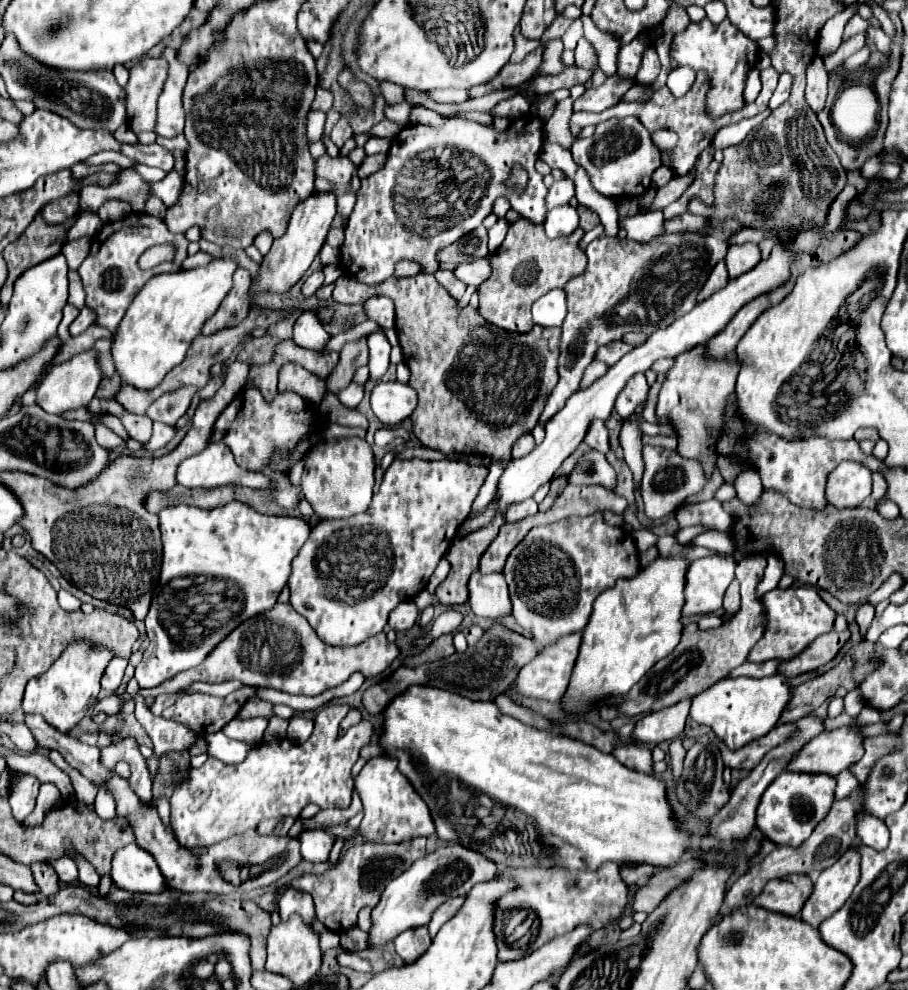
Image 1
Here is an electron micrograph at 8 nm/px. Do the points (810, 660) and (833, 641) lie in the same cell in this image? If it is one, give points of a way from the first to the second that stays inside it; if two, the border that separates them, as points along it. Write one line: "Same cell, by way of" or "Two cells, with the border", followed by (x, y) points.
Same cell, by way of (824, 652)

